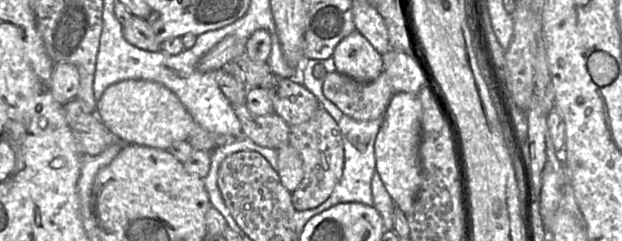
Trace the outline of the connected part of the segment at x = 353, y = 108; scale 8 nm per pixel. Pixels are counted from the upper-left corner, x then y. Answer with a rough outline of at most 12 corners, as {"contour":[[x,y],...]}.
{"contour":[[335,71],[323,94],[344,115],[384,115],[393,92],[385,71],[368,83]]}

